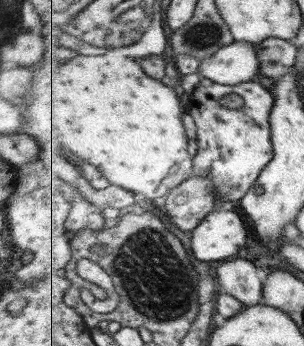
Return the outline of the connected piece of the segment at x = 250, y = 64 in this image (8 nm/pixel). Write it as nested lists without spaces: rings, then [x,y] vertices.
[[[235,42],[233,44],[220,48],[211,58],[205,59],[199,69],[200,78],[207,78],[218,82],[235,86],[242,82],[255,81],[255,76],[261,73],[261,63],[257,56],[253,42]]]

